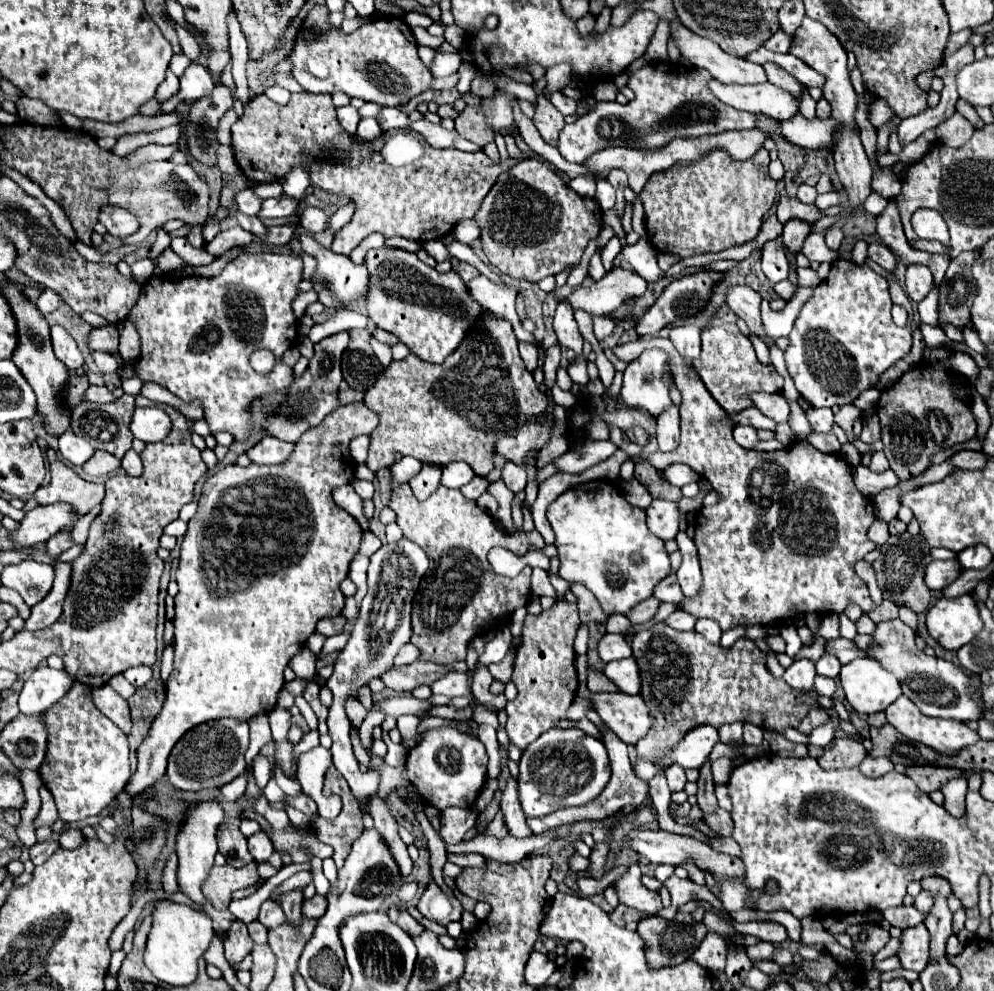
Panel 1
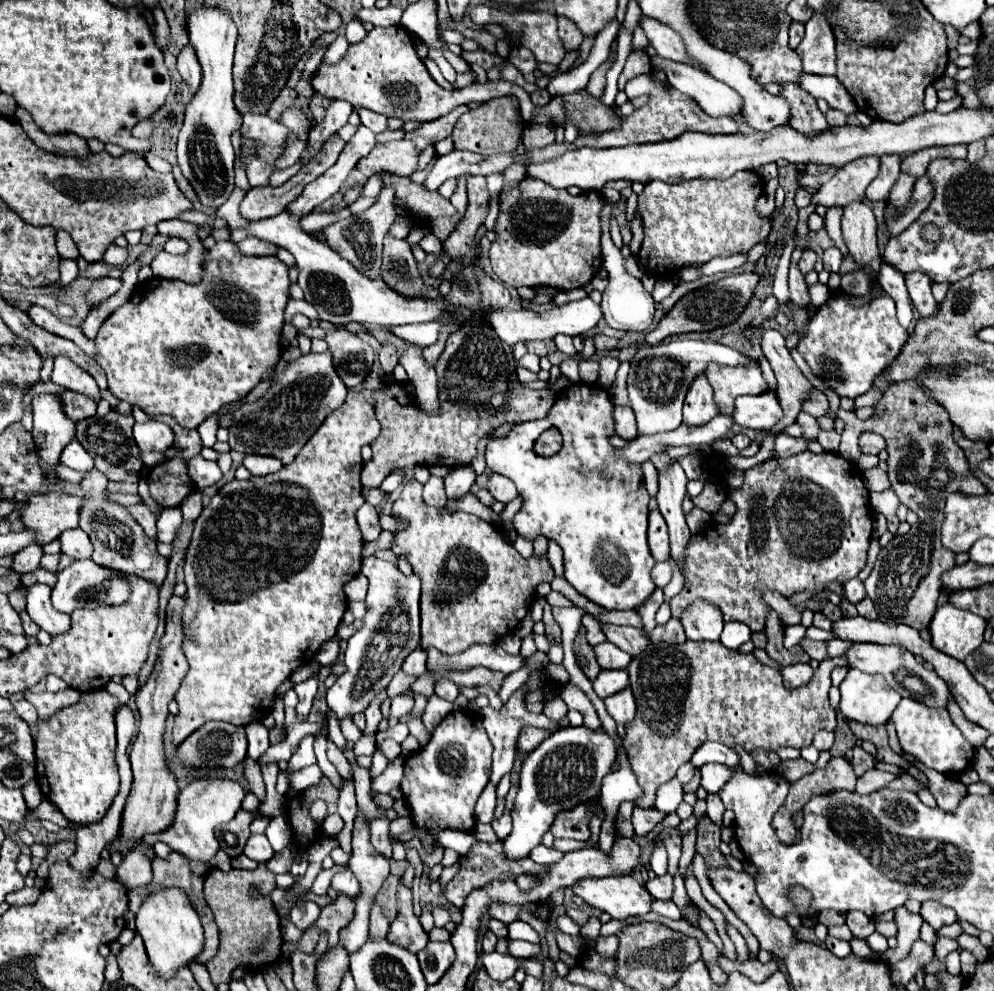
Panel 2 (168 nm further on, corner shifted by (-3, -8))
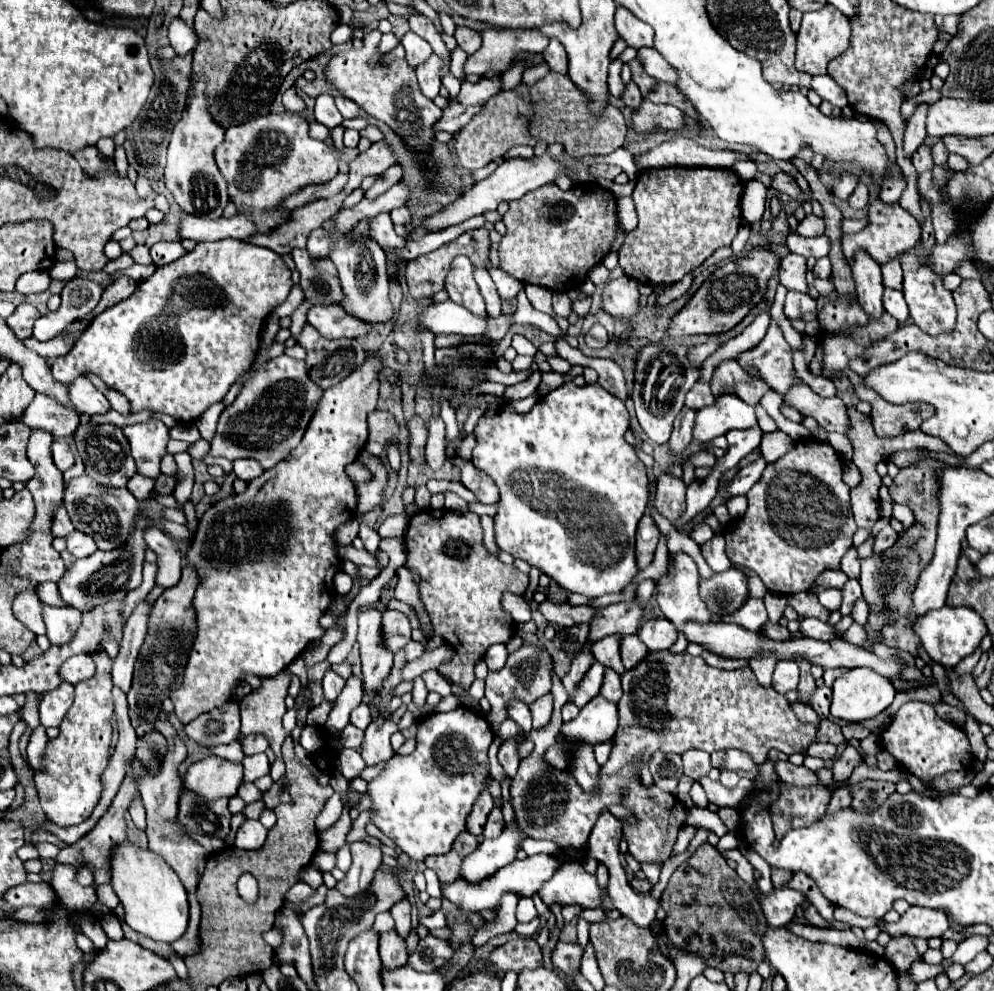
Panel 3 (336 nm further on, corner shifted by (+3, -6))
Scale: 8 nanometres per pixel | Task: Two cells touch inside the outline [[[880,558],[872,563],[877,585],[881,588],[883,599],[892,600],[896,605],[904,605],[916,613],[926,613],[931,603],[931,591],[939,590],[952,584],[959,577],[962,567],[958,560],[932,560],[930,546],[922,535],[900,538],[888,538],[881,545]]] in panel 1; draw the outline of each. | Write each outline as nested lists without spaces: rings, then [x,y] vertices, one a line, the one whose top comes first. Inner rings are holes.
[[[922,535],[900,538],[888,538],[881,545],[880,558],[872,563],[876,575],[877,585],[881,588],[883,599],[892,600],[896,605],[904,605],[916,613],[926,613],[931,603],[931,591],[924,583],[925,567],[932,561],[930,546],[925,543]]]
[[[932,560],[925,567],[924,583],[929,591],[939,590],[952,584],[962,571],[958,560]]]

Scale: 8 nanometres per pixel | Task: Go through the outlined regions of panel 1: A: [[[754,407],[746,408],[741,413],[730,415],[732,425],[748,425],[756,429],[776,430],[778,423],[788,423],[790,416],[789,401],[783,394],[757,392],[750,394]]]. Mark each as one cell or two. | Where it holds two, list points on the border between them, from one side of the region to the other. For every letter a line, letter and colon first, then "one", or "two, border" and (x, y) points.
A: two, border (754, 407), (766, 415), (777, 423)

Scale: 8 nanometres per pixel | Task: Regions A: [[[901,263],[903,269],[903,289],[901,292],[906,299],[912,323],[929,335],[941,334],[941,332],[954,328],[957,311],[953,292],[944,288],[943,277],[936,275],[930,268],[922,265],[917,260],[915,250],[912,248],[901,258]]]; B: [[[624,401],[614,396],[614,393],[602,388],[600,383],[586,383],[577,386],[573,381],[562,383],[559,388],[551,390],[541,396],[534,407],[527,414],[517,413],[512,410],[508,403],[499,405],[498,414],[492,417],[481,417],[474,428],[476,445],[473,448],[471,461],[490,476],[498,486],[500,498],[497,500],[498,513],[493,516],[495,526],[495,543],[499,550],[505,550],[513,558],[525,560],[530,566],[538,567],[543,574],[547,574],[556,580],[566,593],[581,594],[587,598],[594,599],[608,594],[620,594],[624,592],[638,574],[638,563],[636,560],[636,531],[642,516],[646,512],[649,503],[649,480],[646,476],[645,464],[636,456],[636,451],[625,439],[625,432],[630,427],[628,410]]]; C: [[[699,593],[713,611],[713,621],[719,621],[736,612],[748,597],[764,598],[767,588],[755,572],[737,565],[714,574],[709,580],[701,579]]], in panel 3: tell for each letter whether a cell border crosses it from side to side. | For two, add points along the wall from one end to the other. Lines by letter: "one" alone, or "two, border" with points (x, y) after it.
A: one
B: one
C: two, border (735, 566), (746, 576), (749, 596)

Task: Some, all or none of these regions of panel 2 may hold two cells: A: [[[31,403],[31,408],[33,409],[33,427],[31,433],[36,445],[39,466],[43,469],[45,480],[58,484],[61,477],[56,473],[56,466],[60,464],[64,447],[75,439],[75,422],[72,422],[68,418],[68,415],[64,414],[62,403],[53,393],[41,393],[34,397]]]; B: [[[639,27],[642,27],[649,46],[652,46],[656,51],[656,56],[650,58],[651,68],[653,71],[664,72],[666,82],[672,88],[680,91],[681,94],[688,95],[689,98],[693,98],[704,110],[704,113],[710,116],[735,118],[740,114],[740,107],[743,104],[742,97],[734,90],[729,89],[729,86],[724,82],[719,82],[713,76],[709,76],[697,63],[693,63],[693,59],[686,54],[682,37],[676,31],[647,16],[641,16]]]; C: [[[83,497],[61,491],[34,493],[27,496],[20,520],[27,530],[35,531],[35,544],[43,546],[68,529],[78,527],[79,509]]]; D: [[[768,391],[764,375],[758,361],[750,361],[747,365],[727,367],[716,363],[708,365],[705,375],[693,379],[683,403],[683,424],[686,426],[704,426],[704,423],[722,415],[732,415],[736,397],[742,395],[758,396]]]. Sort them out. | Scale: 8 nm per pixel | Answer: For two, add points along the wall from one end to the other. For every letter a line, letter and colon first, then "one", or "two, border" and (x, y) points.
A: one
B: two, border (656, 55), (689, 63), (699, 68)
C: one
D: two, border (705, 375), (704, 377), (712, 388), (712, 398), (721, 412)

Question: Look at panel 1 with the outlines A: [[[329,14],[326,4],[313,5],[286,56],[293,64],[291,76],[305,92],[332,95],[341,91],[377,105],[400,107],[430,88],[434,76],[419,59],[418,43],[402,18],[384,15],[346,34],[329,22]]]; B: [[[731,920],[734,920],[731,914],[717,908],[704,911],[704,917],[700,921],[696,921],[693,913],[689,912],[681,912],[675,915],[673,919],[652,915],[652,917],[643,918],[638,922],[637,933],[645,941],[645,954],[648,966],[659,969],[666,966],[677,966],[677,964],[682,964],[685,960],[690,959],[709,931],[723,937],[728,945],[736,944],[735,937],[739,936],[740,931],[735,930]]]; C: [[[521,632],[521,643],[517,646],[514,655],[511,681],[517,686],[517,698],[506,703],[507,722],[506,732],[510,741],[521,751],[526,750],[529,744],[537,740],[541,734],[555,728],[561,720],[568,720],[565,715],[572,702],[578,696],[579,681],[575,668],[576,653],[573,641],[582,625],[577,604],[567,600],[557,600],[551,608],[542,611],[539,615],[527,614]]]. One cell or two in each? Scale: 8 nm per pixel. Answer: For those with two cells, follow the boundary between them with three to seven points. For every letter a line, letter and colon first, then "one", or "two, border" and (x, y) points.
A: one
B: one
C: one

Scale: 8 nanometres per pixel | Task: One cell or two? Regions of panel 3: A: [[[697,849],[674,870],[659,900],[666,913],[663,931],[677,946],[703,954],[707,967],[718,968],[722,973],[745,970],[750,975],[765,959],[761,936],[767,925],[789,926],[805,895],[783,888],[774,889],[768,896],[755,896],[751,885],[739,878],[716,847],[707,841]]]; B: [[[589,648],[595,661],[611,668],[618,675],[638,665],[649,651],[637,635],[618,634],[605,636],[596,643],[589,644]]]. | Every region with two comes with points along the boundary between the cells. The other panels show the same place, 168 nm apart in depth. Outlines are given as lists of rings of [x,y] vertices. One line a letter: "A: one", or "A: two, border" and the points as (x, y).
A: two, border (757, 896), (762, 913), (768, 923)
B: two, border (621, 635), (618, 641), (618, 651), (621, 662), (626, 669)

